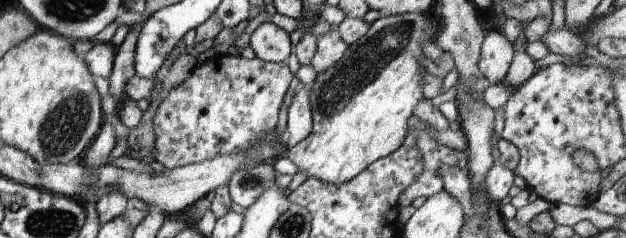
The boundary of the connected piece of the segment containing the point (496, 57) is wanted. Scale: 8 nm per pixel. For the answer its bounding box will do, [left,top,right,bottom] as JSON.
[478,28,516,84]

